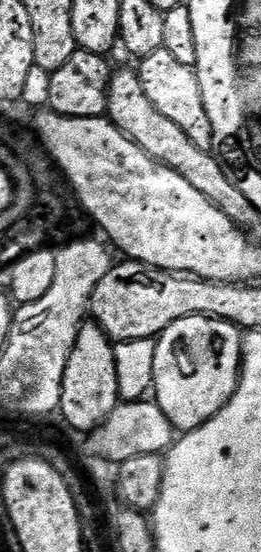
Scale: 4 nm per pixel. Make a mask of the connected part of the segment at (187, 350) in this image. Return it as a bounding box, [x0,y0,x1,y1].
[152,316,242,433]

